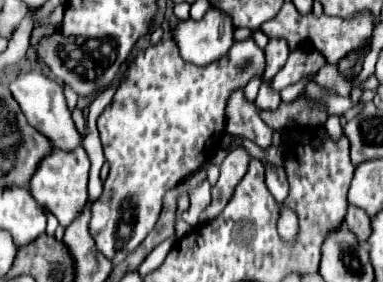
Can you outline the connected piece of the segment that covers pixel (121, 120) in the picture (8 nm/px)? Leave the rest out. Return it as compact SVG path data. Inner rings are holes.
M162 39L158 45L150 45L130 61L126 83L120 85L112 103L106 105L98 117L98 131L106 161L110 163L110 173L104 181L102 197L90 207L92 217L88 231L96 243L96 249L110 263L122 263L144 241L150 229L154 229L164 193L174 189L182 179L194 173L194 169L200 169L214 157L218 139L222 139L226 127L226 101L232 91L246 87L254 75L262 73L266 65L262 53L264 51L254 43L254 39L236 41L234 49L230 49L226 57L214 65L198 67L180 57L174 39Z

